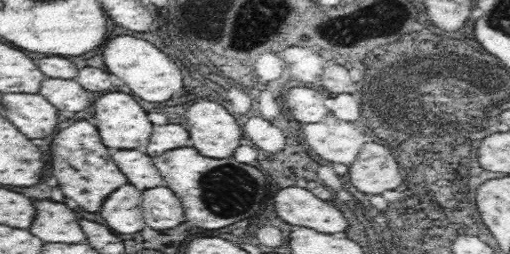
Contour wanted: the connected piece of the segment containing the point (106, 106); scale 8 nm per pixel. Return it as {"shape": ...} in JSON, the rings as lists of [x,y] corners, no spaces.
{"shape":[[[122,91],[122,93],[106,93],[98,97],[94,103],[94,117],[96,117],[96,127],[100,131],[102,143],[112,149],[144,149],[150,143],[154,125],[148,121],[148,113],[132,99],[132,93]]]}

